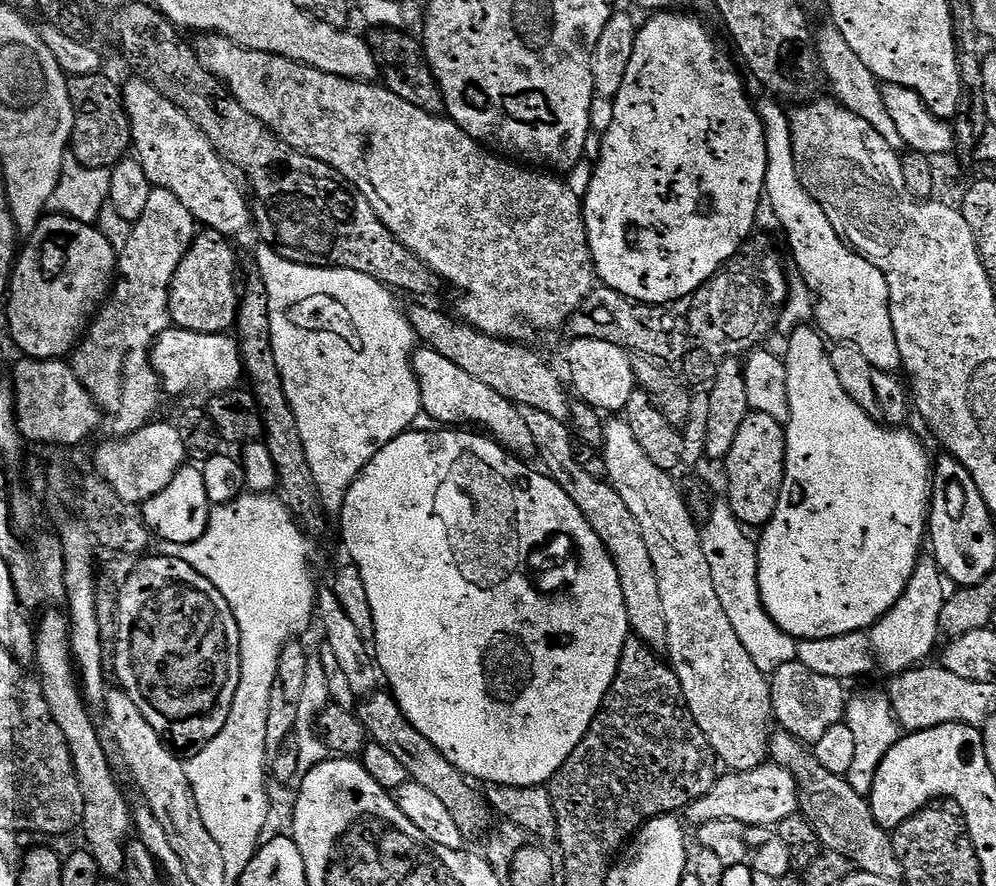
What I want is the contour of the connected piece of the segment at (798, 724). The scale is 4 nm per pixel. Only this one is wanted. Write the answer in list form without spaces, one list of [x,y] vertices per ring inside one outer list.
[[[791,660],[786,666],[778,666],[778,670],[771,673],[770,683],[772,686],[772,714],[775,723],[783,731],[790,733],[805,745],[814,746],[830,726],[841,723],[846,711],[845,685],[834,678],[825,678],[822,674],[814,674],[814,670],[802,666],[800,661]]]

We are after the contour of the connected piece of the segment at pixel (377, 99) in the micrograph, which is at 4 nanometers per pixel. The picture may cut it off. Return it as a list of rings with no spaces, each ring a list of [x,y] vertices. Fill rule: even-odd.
[[[204,34],[199,37],[200,41],[195,41],[194,47],[196,50],[196,56],[202,62],[202,66],[206,66],[206,70],[210,70],[210,74],[217,76],[221,82],[224,83],[225,88],[232,93],[232,96],[238,101],[242,102],[242,106],[246,106],[246,110],[250,110],[250,114],[254,114],[254,118],[258,118],[263,124],[268,127],[269,130],[279,140],[285,140],[290,146],[294,146],[294,150],[306,153],[307,156],[313,156],[318,158],[322,162],[326,162],[334,170],[338,170],[343,176],[345,176],[353,186],[370,202],[370,206],[374,206],[374,214],[378,214],[378,218],[382,218],[384,225],[390,230],[390,234],[394,234],[394,238],[398,238],[398,242],[402,242],[402,246],[409,248],[418,258],[422,258],[422,262],[426,266],[430,266],[430,270],[434,270],[434,274],[438,274],[441,281],[453,284],[458,291],[464,292],[460,296],[460,301],[456,304],[455,315],[464,323],[468,324],[472,328],[477,328],[480,332],[484,332],[488,336],[499,336],[501,338],[524,338],[531,328],[537,328],[540,332],[552,332],[555,328],[563,329],[568,323],[568,319],[575,314],[578,310],[578,306],[588,295],[591,294],[594,285],[597,283],[598,277],[596,275],[596,267],[592,264],[592,251],[590,250],[590,242],[588,241],[588,231],[584,225],[584,206],[581,197],[576,196],[576,192],[568,184],[563,184],[561,177],[556,174],[549,174],[544,170],[533,170],[528,166],[521,166],[519,163],[513,162],[511,159],[505,158],[503,155],[497,154],[495,151],[489,150],[485,145],[479,144],[474,138],[470,138],[456,125],[453,120],[445,118],[443,115],[435,116],[430,114],[426,110],[418,110],[418,106],[410,106],[410,102],[406,102],[406,98],[398,98],[398,94],[394,94],[383,83],[369,82],[366,80],[348,80],[345,76],[335,76],[334,74],[326,74],[322,70],[317,68],[311,68],[305,64],[299,64],[296,60],[291,60],[285,56],[275,56],[269,52],[259,52],[258,50],[250,50],[244,48],[240,44],[236,44],[229,36],[222,36],[219,34]]]

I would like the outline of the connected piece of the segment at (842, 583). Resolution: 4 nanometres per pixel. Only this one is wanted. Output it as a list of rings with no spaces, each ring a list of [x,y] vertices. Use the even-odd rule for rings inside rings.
[[[805,326],[794,330],[786,340],[786,354],[782,359],[786,366],[786,394],[790,398],[790,414],[786,421],[786,462],[784,463],[784,481],[778,498],[778,506],[774,510],[774,518],[765,524],[758,536],[756,557],[758,558],[758,586],[764,609],[770,614],[777,626],[788,636],[795,636],[797,641],[817,640],[818,638],[834,638],[838,634],[850,634],[871,629],[883,616],[892,609],[894,602],[902,598],[906,590],[906,582],[910,582],[910,574],[914,574],[914,566],[920,561],[922,549],[926,544],[928,531],[928,510],[932,494],[933,465],[928,464],[928,456],[920,445],[920,440],[912,432],[904,432],[900,426],[885,426],[878,422],[873,413],[862,410],[846,390],[842,390],[842,382],[838,382],[838,374],[834,374],[832,357],[825,337],[815,327]]]

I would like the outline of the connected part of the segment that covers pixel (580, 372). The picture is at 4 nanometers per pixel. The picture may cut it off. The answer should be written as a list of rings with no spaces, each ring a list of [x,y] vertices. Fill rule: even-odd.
[[[586,338],[572,340],[568,348],[568,372],[572,375],[571,387],[583,403],[601,413],[623,413],[626,402],[630,402],[630,394],[637,391],[638,385],[632,369],[632,356],[616,344],[605,340]]]

